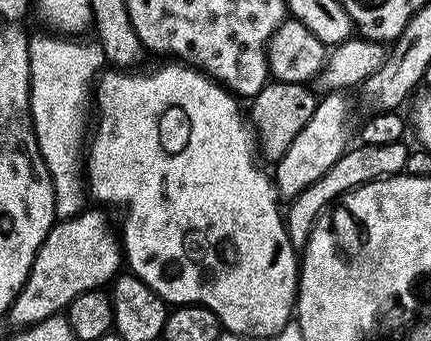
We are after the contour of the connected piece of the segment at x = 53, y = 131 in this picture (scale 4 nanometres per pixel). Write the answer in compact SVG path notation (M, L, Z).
M50 31L41 32L42 33L36 35L33 34L33 36L30 37L30 114L32 115L32 123L34 124L34 134L36 135L38 150L44 159L44 163L48 167L50 178L54 184L54 212L59 218L63 219L75 217L84 209L84 204L82 204L82 193L84 197L84 138L88 133L88 125L86 129L86 105L88 109L88 106L92 101L92 86L99 74L103 72L107 60L104 51L98 46L97 40L90 39L90 41L78 41L82 39L75 39L70 35L55 35Z

